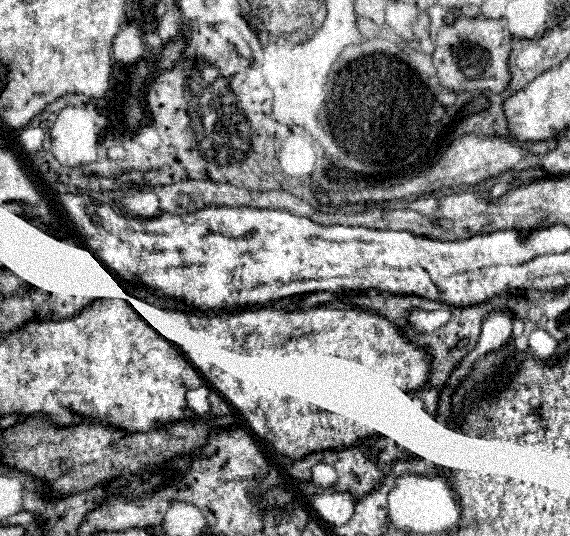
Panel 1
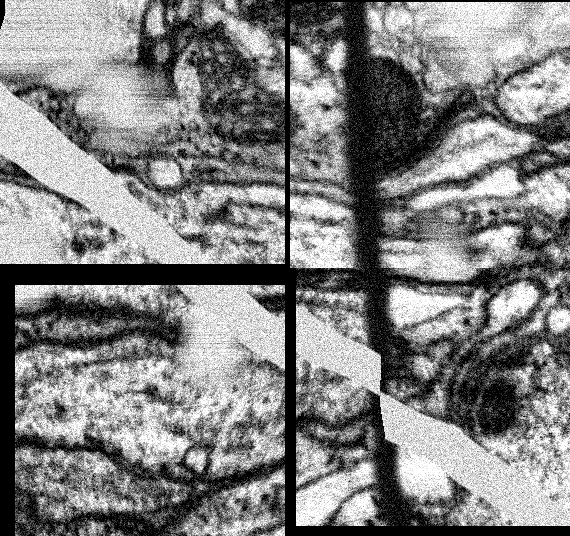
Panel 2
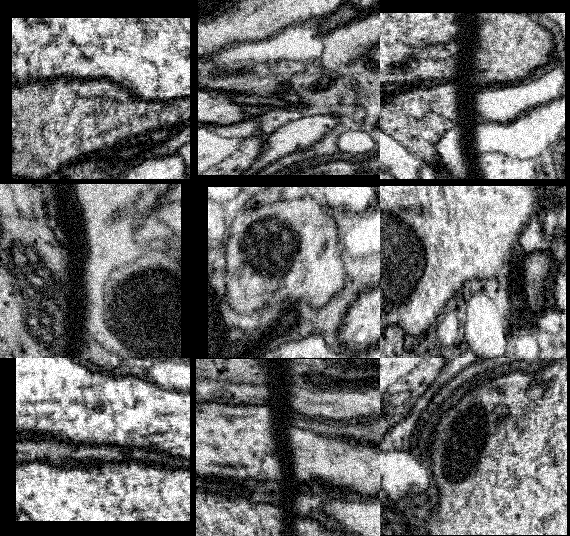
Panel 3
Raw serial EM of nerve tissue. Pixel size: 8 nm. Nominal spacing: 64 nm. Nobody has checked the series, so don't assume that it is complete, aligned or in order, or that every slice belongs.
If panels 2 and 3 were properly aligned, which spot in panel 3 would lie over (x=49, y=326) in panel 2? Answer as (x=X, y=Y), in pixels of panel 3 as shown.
(x=51, y=447)

